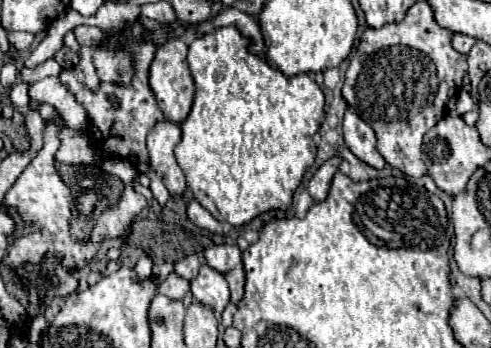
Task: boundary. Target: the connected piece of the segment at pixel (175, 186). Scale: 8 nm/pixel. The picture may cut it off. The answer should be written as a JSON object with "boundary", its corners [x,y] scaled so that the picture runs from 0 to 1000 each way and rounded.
{"boundary":[[[334,348],[318,353],[301,388],[301,434],[305,434],[305,474],[334,520],[338,543],[354,572],[367,572],[379,549],[379,520],[367,474],[354,457],[354,422],[371,399],[367,359]]]}

